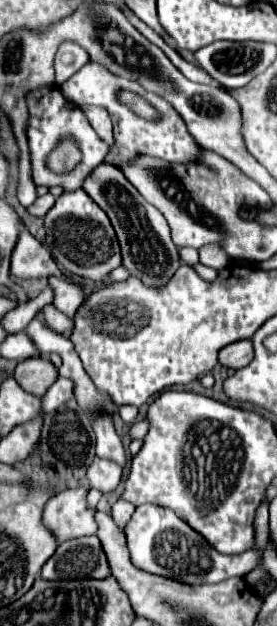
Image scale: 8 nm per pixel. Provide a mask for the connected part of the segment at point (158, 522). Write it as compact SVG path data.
M143 505L137 507L129 523L125 525L127 547L135 567L171 577L187 585L215 585L231 577L245 577L259 565L259 549L245 551L243 555L219 555L197 531L193 531L171 509Z

